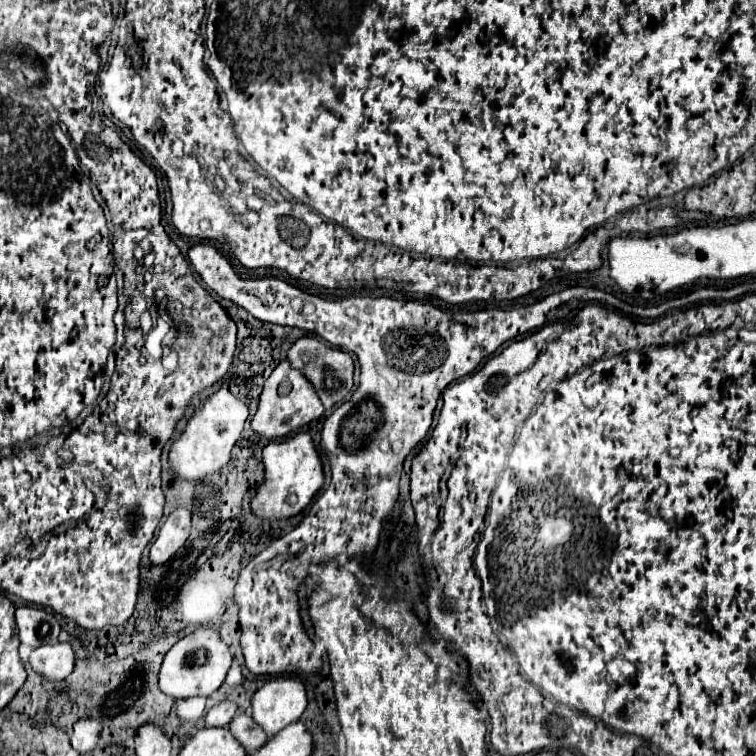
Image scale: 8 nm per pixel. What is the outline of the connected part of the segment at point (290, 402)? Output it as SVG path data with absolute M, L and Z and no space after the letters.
M282 360L264 384L264 390L260 394L258 412L252 420L252 428L254 428L254 432L258 432L260 436L266 436L266 438L284 438L284 436L296 432L300 426L320 418L322 414L324 414L324 406L312 386L312 382L308 382L308 378L304 374L300 374L300 370L292 368L288 360Z

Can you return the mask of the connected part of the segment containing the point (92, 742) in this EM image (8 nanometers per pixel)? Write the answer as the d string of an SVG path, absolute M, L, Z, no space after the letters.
M82 718L74 722L74 732L70 734L70 744L76 752L86 754L96 748L98 738L100 738L100 722L94 722L92 718Z

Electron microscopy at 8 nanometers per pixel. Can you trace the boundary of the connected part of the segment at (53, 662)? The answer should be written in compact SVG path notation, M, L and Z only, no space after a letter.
M66 642L36 648L30 654L30 666L44 678L54 680L66 678L74 670L74 660L74 650Z

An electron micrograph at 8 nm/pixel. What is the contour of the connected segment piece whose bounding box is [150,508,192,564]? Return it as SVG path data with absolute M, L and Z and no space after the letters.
M178 508L166 518L158 538L150 548L152 564L164 564L182 548L190 534L190 518L192 514L186 508Z

